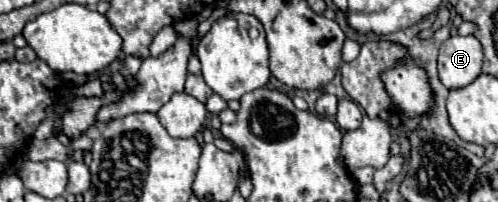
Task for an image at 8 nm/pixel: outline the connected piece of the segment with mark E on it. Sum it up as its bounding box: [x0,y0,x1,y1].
[438,35,482,89]

